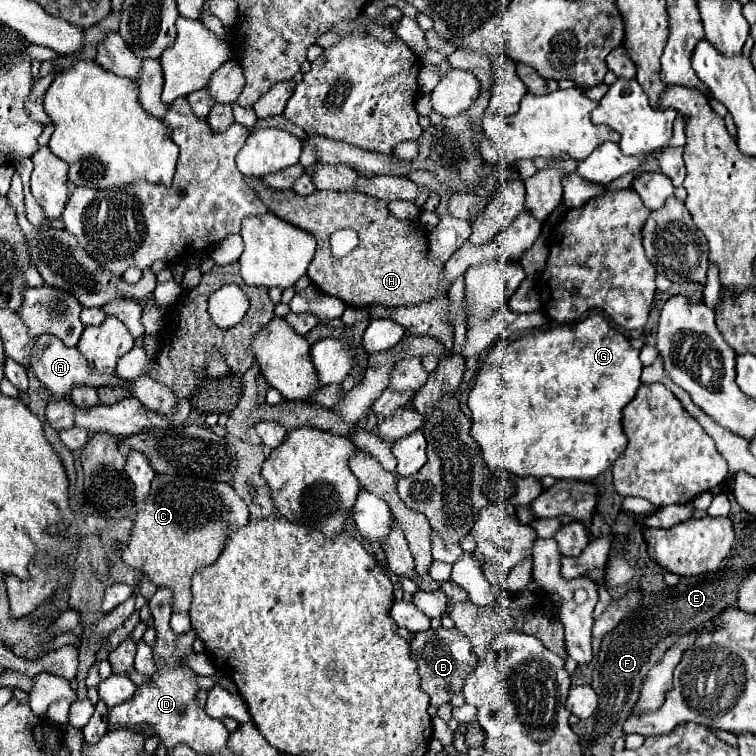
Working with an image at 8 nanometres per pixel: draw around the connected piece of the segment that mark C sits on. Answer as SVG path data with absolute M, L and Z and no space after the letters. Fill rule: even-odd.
M156 474L148 499L136 503L138 515L122 561L142 571L154 585L174 593L172 611L190 611L190 581L198 569L212 565L224 549L230 533L248 523L244 499L228 483L195 476Z

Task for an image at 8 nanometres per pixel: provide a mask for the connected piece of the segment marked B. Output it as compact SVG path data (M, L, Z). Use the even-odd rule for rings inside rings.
M428 629L424 633L416 633L410 641L410 653L414 661L418 663L418 673L422 677L422 689L430 695L430 703L434 707L440 707L444 703L450 703L452 695L462 693L466 675L472 671L472 665L476 665L476 655L472 649L470 639L460 633L458 629Z

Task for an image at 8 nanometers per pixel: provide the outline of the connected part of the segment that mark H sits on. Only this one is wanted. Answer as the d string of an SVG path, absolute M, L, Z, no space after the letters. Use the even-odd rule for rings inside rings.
M246 177L254 187L260 201L284 221L296 227L312 231L318 241L316 255L308 267L308 277L312 283L328 295L340 297L352 307L402 307L428 301L442 293L448 293L442 269L444 265L436 261L428 251L428 231L414 221L402 221L388 211L388 203L362 193L338 193L338 191L314 191L310 195L298 195L292 189L278 191L266 187L262 177ZM338 229L354 229L360 237L358 247L342 259L330 253L330 235Z

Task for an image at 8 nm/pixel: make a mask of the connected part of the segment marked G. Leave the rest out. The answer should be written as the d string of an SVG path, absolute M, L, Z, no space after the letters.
M592 313L576 325L558 325L558 327L552 327L552 329L546 329L546 331L534 329L532 333L526 333L516 341L498 339L498 343L492 347L492 351L484 359L484 365L478 369L474 385L472 385L470 395L468 395L468 407L472 411L470 435L472 435L474 441L478 441L480 449L482 449L484 463L490 467L492 472L495 469L502 469L518 477L542 479L542 477L550 475L554 479L592 481L592 479L600 477L620 457L620 453L626 449L628 437L624 435L622 423L620 423L622 421L622 409L634 399L634 395L640 387L640 373L642 373L642 361L638 357L638 349L634 349L622 333L612 329L602 313Z

